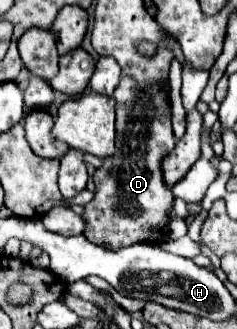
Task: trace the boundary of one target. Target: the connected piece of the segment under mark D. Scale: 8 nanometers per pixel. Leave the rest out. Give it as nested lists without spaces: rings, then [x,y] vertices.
[[[124,77],[112,95],[116,99],[116,153],[104,159],[102,169],[96,169],[94,199],[88,205],[84,205],[84,213],[82,213],[82,219],[86,223],[84,237],[104,249],[122,249],[140,241],[160,243],[166,237],[164,229],[168,227],[170,221],[174,197],[162,181],[160,163],[174,149],[176,139],[170,123],[170,99],[166,97],[168,93],[164,91],[168,91],[168,87],[160,87],[160,85],[144,87],[130,77]]]

